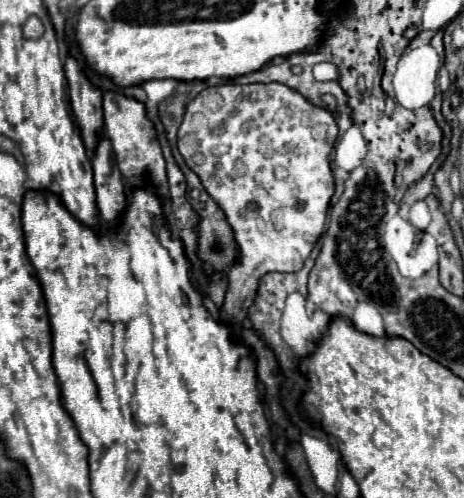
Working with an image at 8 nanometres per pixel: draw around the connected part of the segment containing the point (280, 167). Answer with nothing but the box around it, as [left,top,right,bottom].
[177,83,339,331]

